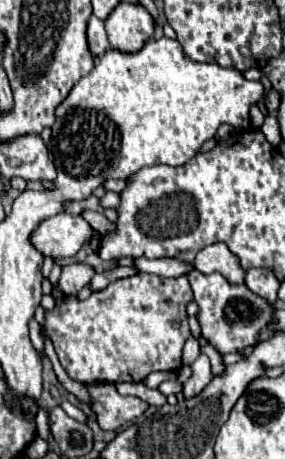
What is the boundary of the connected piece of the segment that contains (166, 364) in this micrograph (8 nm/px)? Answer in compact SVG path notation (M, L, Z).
M138 272L128 278L118 278L100 292L92 292L86 300L66 296L54 312L46 312L46 334L52 338L60 364L68 376L76 382L110 382L130 376L134 382L142 382L156 370L178 370L182 366L182 348L190 338L186 306L194 300L188 278L160 278L154 274Z

